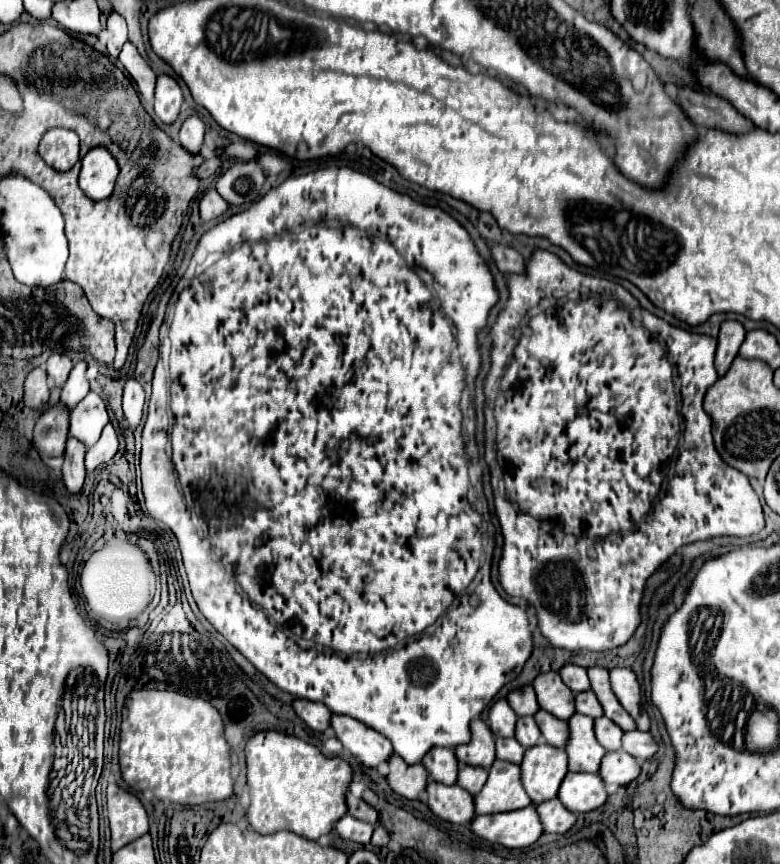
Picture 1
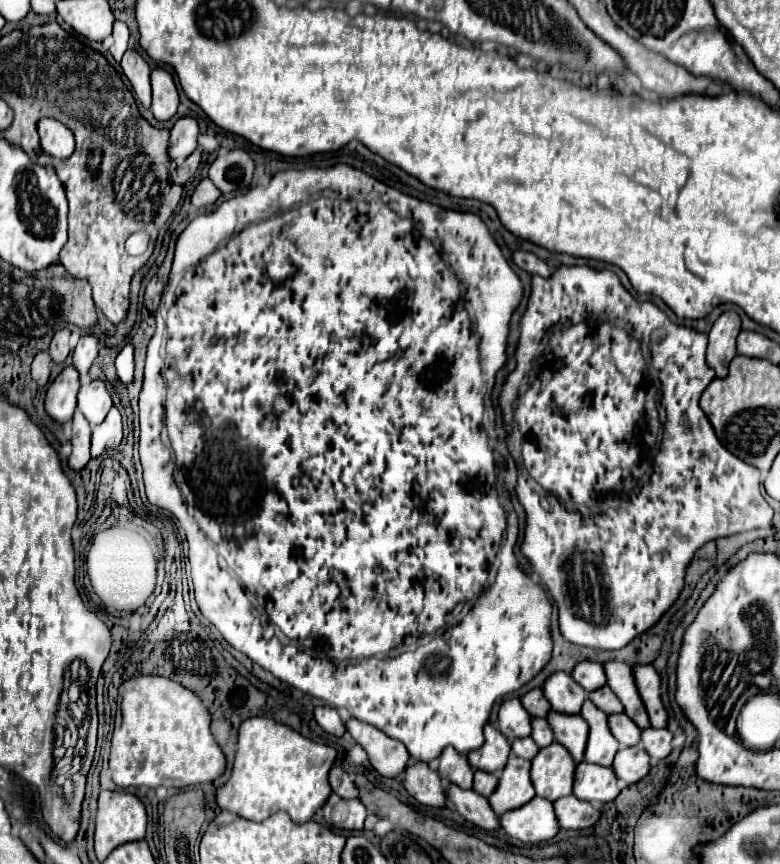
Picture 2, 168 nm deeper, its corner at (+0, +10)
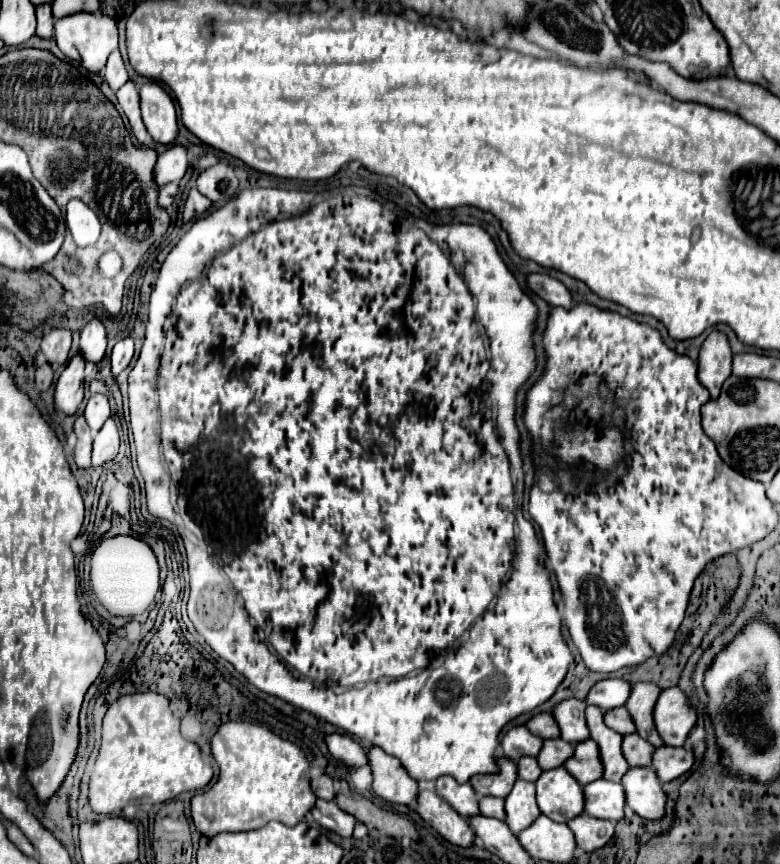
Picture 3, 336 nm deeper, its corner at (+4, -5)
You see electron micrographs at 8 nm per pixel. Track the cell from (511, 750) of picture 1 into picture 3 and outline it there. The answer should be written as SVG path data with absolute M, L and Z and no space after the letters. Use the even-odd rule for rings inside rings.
M522 756L518 760L518 778L534 782L540 776L540 772L542 772L542 768L538 766L538 762L536 762L534 756Z

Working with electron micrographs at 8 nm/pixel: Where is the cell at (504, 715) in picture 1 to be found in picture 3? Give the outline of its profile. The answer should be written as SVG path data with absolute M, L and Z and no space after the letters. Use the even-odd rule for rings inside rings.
M512 726L500 742L504 756L508 756L512 762L516 762L520 756L536 756L536 752L540 752L540 744L542 738L530 734L526 726Z

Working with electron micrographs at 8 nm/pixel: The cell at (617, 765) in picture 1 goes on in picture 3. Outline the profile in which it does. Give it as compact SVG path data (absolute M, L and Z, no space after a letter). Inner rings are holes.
M638 766L630 768L620 784L624 786L626 804L640 814L646 820L658 820L664 814L666 794L662 792L662 786L656 778L656 772L652 766Z

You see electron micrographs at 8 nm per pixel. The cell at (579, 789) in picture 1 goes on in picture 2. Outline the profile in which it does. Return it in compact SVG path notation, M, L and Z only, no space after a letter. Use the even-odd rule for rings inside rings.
M580 763L576 767L574 795L590 803L608 803L618 797L616 773L612 767L600 767L592 763Z

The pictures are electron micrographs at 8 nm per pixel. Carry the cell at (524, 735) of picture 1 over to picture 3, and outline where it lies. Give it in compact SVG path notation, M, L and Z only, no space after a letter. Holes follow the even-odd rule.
M554 738L554 740L544 740L542 744L542 750L538 754L538 764L542 770L548 770L548 768L556 768L556 766L562 766L564 760L568 756L572 756L574 752L574 746L564 742L562 738Z

